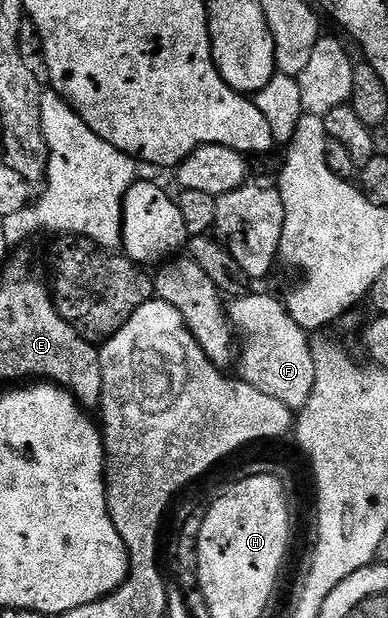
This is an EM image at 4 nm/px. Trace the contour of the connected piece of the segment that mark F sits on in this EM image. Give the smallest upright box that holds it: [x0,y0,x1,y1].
[227,293,314,412]

